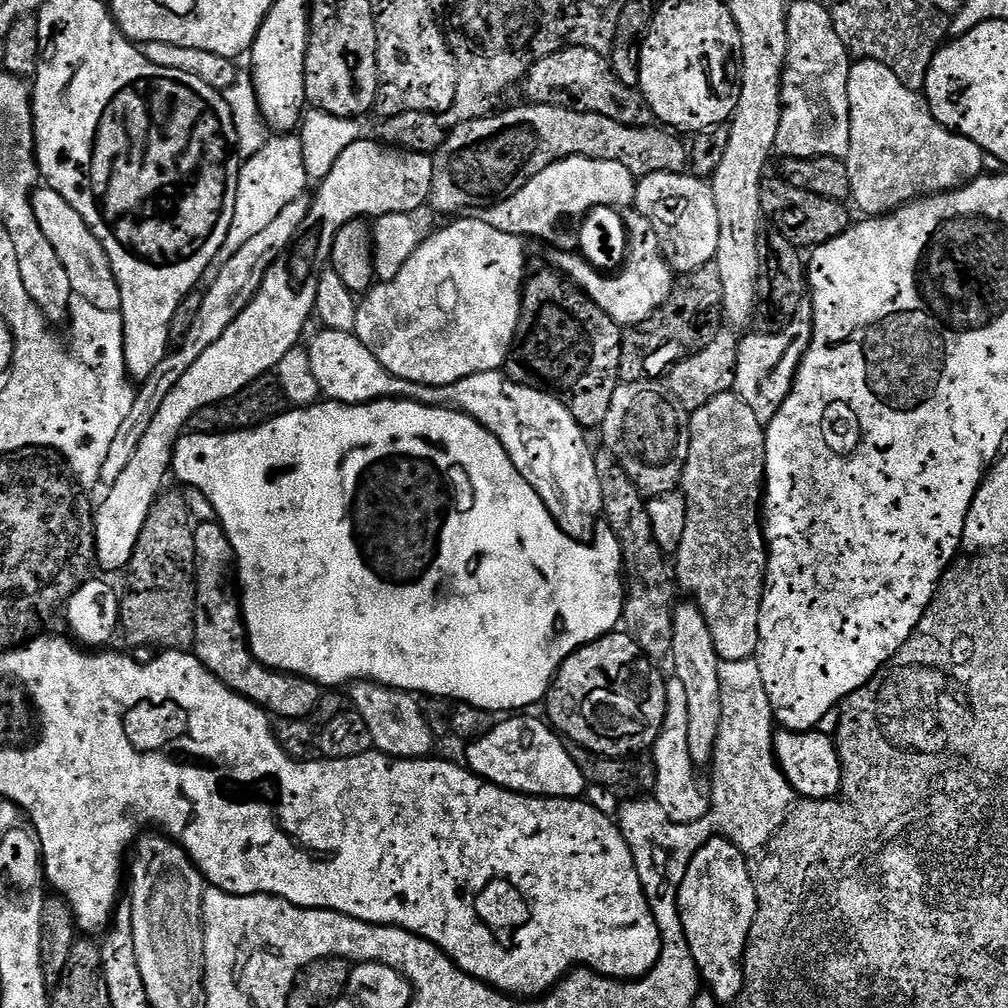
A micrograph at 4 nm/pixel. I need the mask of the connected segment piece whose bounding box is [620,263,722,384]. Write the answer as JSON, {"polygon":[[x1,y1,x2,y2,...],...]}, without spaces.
{"polygon":[[715,263,683,273,673,283,670,298,642,322,631,325,620,341,620,378,623,383,659,381,672,365,711,342,722,320,722,278]]}

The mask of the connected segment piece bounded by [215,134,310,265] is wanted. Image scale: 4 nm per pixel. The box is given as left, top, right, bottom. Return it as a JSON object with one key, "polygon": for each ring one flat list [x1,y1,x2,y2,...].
{"polygon":[[276,134,258,150,258,154,247,157,240,165,238,190,234,202,234,222,230,222,230,230,226,230,226,242,218,250,215,263,217,265,230,262,250,238,256,237,261,230,266,230,290,202,305,195,310,179,303,164,302,142,296,134]]}

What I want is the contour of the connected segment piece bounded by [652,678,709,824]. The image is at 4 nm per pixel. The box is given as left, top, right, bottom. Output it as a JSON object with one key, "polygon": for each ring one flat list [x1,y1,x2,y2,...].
{"polygon":[[675,678,667,681,666,716,664,725,652,747,656,766,656,792,654,799,659,802,666,816,674,823,688,824,702,819,709,810,707,793,700,788,692,759,694,753,688,739,688,715,686,714,686,686]]}

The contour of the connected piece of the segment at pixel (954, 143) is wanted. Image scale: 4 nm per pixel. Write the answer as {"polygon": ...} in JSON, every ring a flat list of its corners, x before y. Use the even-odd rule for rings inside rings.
{"polygon":[[857,59,853,63,848,75,848,101,852,107,850,110,850,150,846,157,848,173,850,174,850,186,852,187,850,200,851,203,856,203,864,211,863,215,865,217,883,216,889,212,895,212,898,208,903,208,906,204,911,204,913,200,918,200,925,196,935,196,942,192,952,192,956,188,964,187,964,185,971,180,975,180,977,176,985,171,984,160,986,161,986,153,972,141,972,137,960,136,956,132,941,126,934,118,927,99,921,93,907,88,898,78,898,74,894,74,894,70,882,66,882,62]]}

